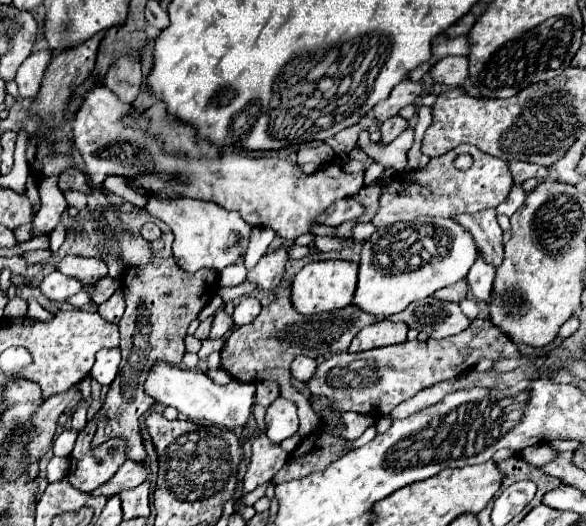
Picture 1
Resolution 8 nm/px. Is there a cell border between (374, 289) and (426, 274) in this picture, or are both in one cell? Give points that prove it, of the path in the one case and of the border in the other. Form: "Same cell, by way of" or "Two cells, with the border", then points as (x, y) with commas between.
Same cell, by way of (400, 286)

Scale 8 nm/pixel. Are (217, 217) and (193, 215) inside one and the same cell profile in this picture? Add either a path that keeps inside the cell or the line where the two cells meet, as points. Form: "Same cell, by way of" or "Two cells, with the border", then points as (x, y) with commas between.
Same cell, by way of (205, 218)

